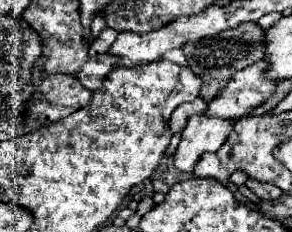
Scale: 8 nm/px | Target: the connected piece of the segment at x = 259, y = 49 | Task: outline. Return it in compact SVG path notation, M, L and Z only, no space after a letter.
M251 21L251 23L243 23L237 29L229 29L229 31L221 31L221 35L213 35L209 39L203 39L201 43L187 43L183 53L189 59L189 67L191 71L201 77L203 87L199 91L199 97L205 103L211 103L217 95L221 95L221 91L227 87L229 79L233 79L233 75L245 67L249 67L251 63L257 63L265 57L265 29Z

